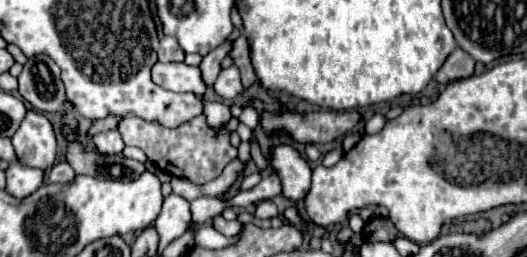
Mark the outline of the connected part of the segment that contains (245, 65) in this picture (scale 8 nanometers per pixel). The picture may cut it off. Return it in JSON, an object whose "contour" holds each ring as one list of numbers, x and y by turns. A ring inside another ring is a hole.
{"contour":[[243,34,231,42,231,52,229,52,229,56,231,56,231,58,235,60,235,64,239,66,242,76,241,80,243,84,245,84,245,90,247,90,253,85,253,82,255,82,255,72,251,64,249,42]]}

